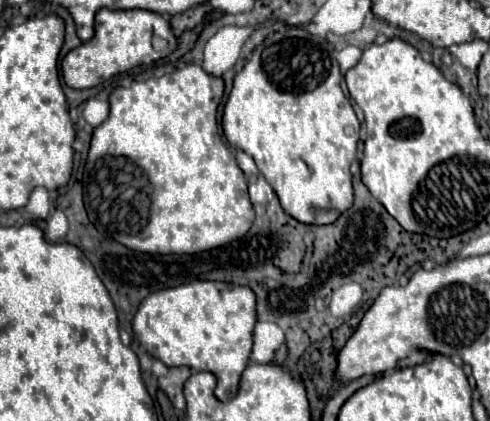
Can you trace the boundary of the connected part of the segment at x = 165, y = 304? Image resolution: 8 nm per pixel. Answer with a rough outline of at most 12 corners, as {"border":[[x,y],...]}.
{"border":[[194,280],[142,300],[132,328],[166,366],[236,396],[256,294]]}

